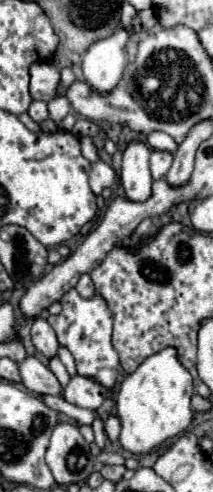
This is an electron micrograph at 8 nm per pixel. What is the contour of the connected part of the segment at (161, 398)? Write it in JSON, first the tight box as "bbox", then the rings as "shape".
{"bbox":[116,348,194,454],"shape":[[[164,348],[146,358],[136,372],[124,378],[116,394],[116,412],[122,422],[120,444],[132,454],[146,454],[164,440],[178,436],[192,422],[190,400],[194,394],[194,380],[178,360],[176,348]]]}

